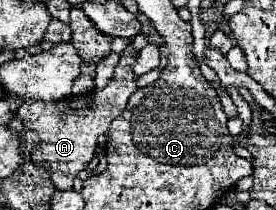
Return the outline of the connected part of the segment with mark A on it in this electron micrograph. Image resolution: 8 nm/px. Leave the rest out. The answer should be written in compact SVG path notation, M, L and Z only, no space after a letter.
M128 45L120 63L116 65L116 73L112 81L102 91L94 89L86 95L68 97L66 101L60 101L60 103L32 101L20 107L18 117L22 121L28 121L28 127L36 131L42 139L40 147L36 147L36 151L32 151L30 157L50 173L50 181L54 183L56 189L60 191L72 189L76 175L84 171L86 165L92 161L98 147L98 137L110 129L110 123L116 119L116 115L120 115L120 111L124 111L128 97L136 91L138 77L132 75L132 63L136 61L134 57L136 57L136 51L132 45Z

